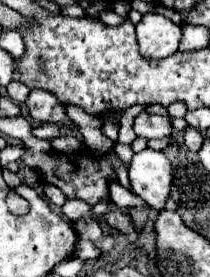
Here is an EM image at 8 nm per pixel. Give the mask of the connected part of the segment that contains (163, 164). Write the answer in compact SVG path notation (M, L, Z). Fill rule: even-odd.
M145 148L133 154L133 160L129 164L131 192L141 196L151 208L159 212L163 210L169 196L171 178L171 162L163 152Z

